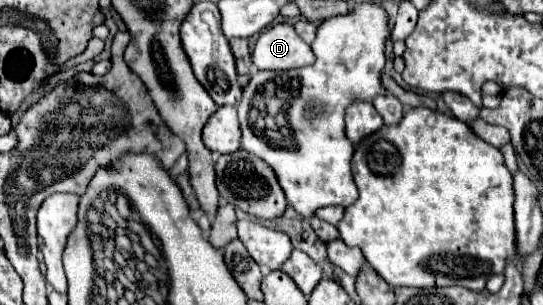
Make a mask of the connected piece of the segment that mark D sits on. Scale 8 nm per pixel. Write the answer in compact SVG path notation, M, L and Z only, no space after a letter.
M280 22L264 30L254 46L252 62L258 70L290 70L312 64L312 48L296 34L294 26Z

